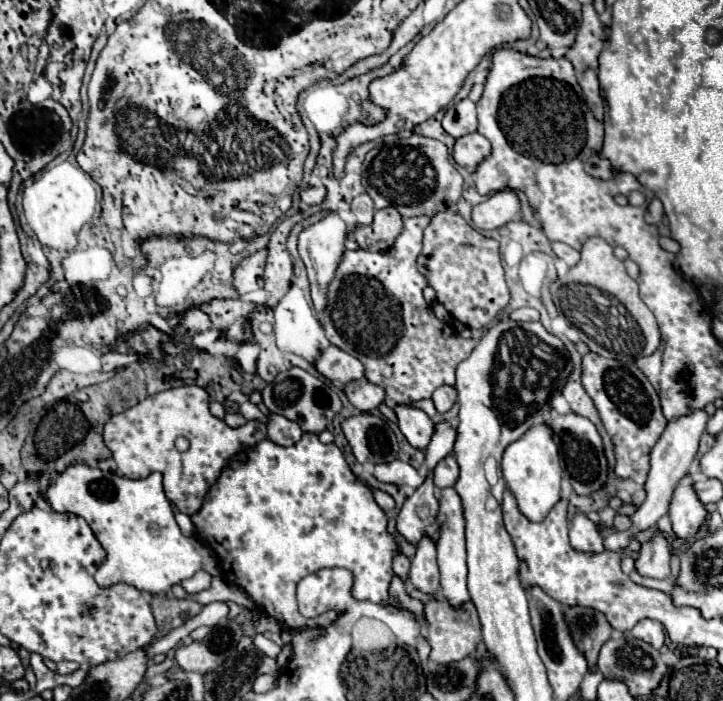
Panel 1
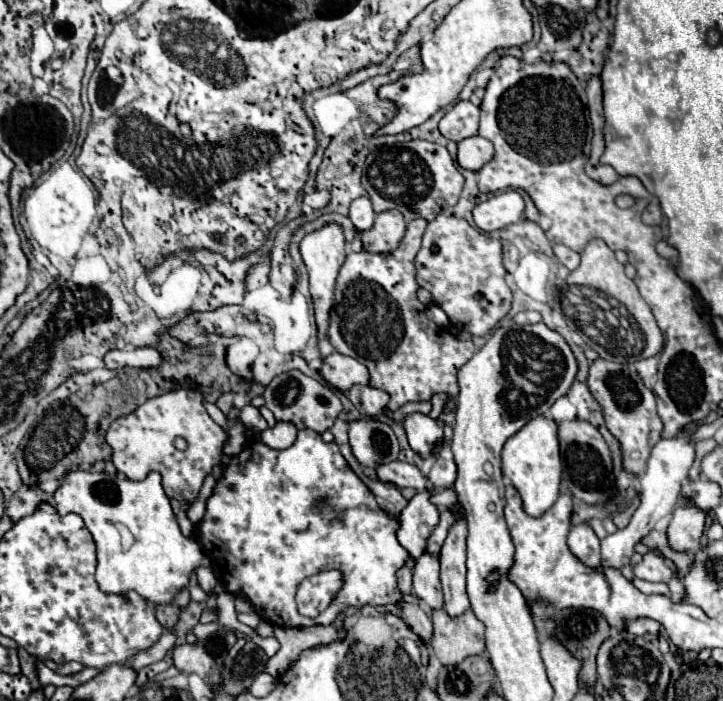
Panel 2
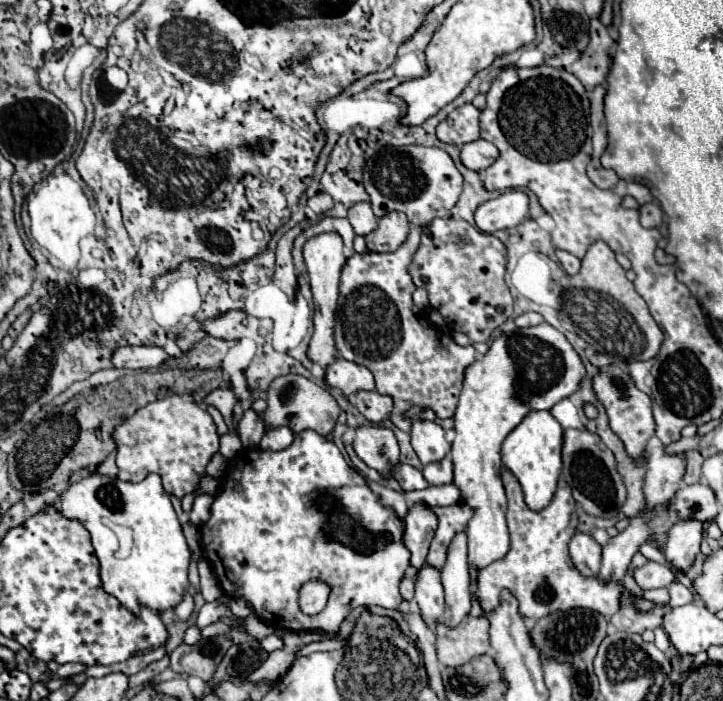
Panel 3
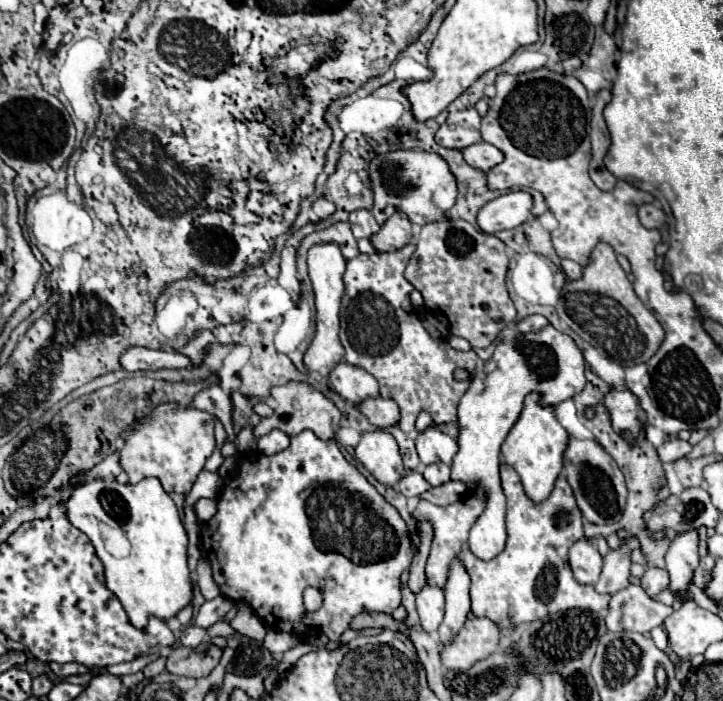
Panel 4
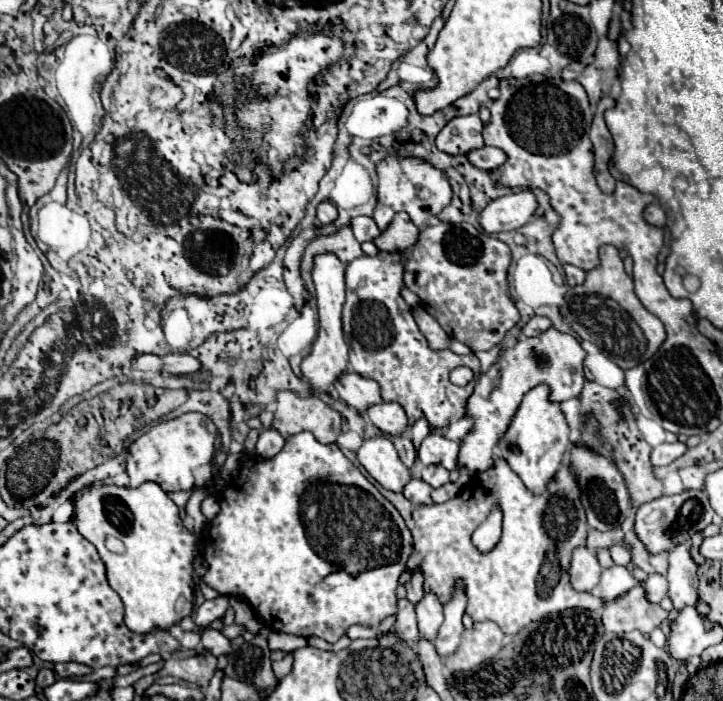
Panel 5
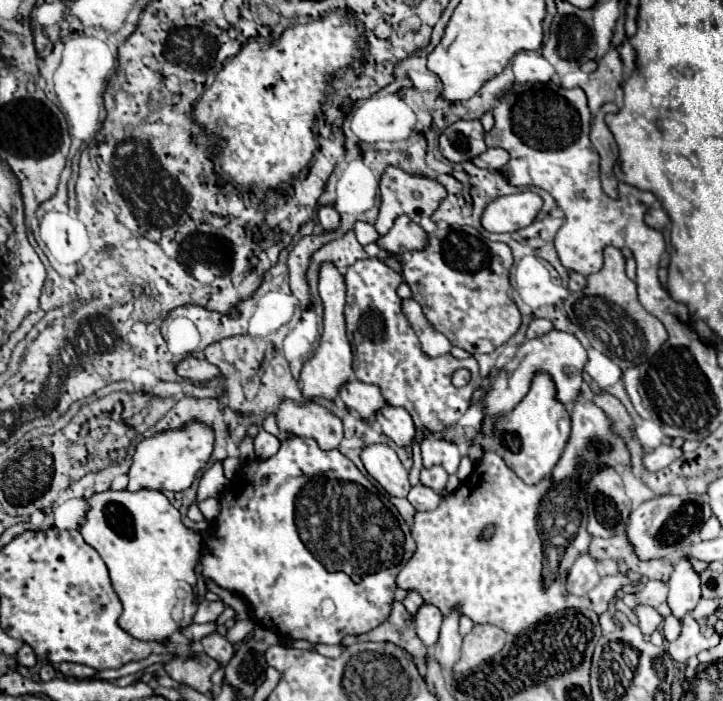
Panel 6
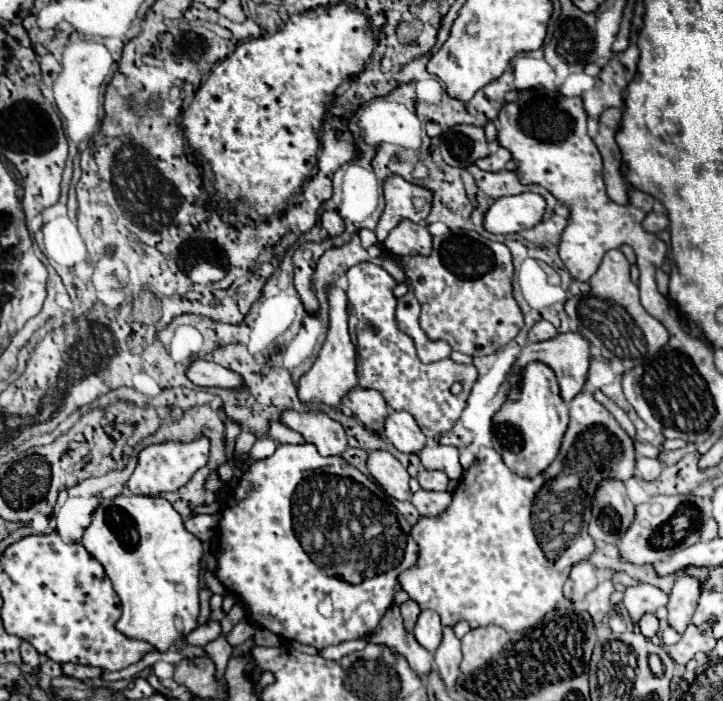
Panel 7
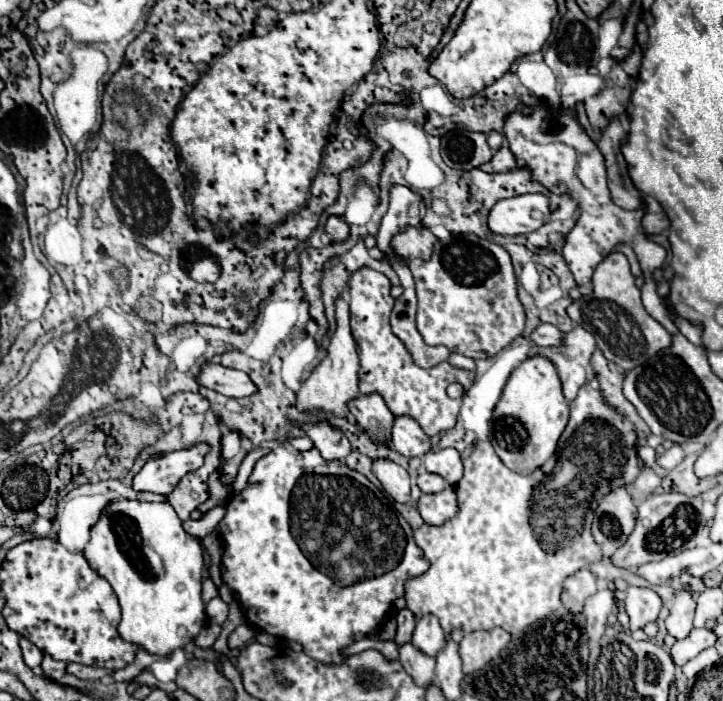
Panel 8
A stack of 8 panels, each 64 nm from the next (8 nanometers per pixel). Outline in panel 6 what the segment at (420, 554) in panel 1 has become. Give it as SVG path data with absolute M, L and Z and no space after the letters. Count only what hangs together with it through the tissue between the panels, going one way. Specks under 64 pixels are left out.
M424 604L416 614L416 634L424 642L424 646L432 648L436 644L440 634L440 624L442 624L440 610L436 606Z

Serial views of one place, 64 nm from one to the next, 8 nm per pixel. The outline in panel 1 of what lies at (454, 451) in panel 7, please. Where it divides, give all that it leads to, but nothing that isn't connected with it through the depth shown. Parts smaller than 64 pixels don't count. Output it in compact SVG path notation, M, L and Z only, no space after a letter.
M396 406L394 410L398 414L398 426L406 436L406 440L410 442L410 446L418 450L426 450L434 434L434 422L422 410L416 410L416 408Z

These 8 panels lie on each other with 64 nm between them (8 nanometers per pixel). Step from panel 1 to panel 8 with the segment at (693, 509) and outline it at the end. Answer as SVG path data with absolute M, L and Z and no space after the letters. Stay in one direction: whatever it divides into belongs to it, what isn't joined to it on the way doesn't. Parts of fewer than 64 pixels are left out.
M686 588L676 590L670 616L666 618L666 630L670 636L674 636L676 640L682 640L690 634L692 620L694 620L694 608L696 608L694 596Z

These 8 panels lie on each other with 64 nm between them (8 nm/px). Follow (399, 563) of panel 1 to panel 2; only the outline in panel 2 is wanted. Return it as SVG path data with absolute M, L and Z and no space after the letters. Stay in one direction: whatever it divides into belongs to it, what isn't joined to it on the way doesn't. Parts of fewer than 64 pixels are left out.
M400 568L400 572L398 572L398 588L400 588L402 594L412 592L412 572L408 568Z

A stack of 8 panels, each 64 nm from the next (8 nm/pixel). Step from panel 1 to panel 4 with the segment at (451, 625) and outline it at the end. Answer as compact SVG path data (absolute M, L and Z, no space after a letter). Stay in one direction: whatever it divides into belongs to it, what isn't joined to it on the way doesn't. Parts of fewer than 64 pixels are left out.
M472 618L468 626L460 630L460 636L448 646L442 648L440 658L448 670L457 673L466 672L478 660L488 658L498 650L500 630L488 618Z

